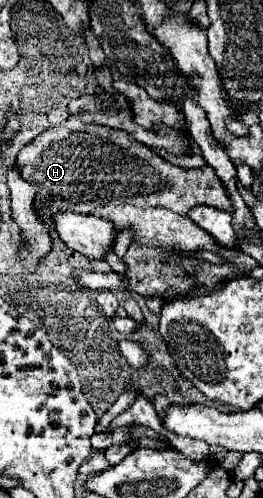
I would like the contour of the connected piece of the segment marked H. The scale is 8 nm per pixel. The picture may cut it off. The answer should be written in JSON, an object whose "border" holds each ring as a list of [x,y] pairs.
{"border":[[[73,115],[27,143],[19,155],[23,177],[37,189],[35,209],[51,225],[51,211],[71,209],[89,213],[113,201],[131,201],[137,207],[165,207],[187,215],[195,205],[209,205],[233,213],[231,197],[213,167],[183,169],[161,159],[149,147],[131,139],[125,131],[83,123]]]}

